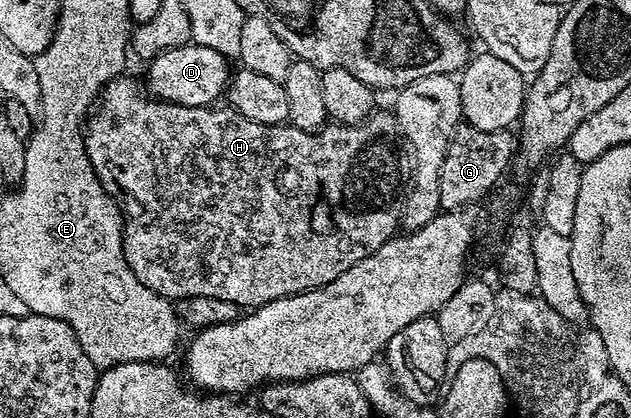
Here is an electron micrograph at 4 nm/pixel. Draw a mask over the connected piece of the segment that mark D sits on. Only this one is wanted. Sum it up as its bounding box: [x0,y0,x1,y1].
[146,43,230,107]

